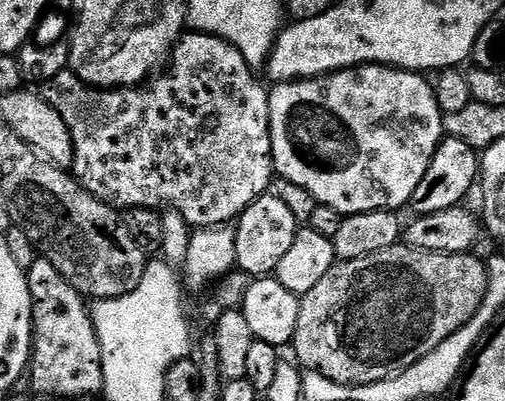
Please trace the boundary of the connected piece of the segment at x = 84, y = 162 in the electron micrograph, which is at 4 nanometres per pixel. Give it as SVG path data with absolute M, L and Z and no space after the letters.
M186 33L175 45L164 70L137 87L121 89L91 87L89 83L76 77L73 71L67 69L52 77L52 81L45 83L40 94L48 101L48 105L52 105L52 109L56 109L56 113L60 113L60 117L64 117L64 125L68 125L68 133L72 133L74 146L72 174L81 187L88 189L88 193L92 193L92 197L104 201L119 212L131 211L137 207L178 211L191 229L213 229L233 224L261 195L269 192L270 182L276 178L270 136L270 91L262 88L261 81L254 75L257 75L255 68L250 67L248 61L244 61L236 45L215 35Z

